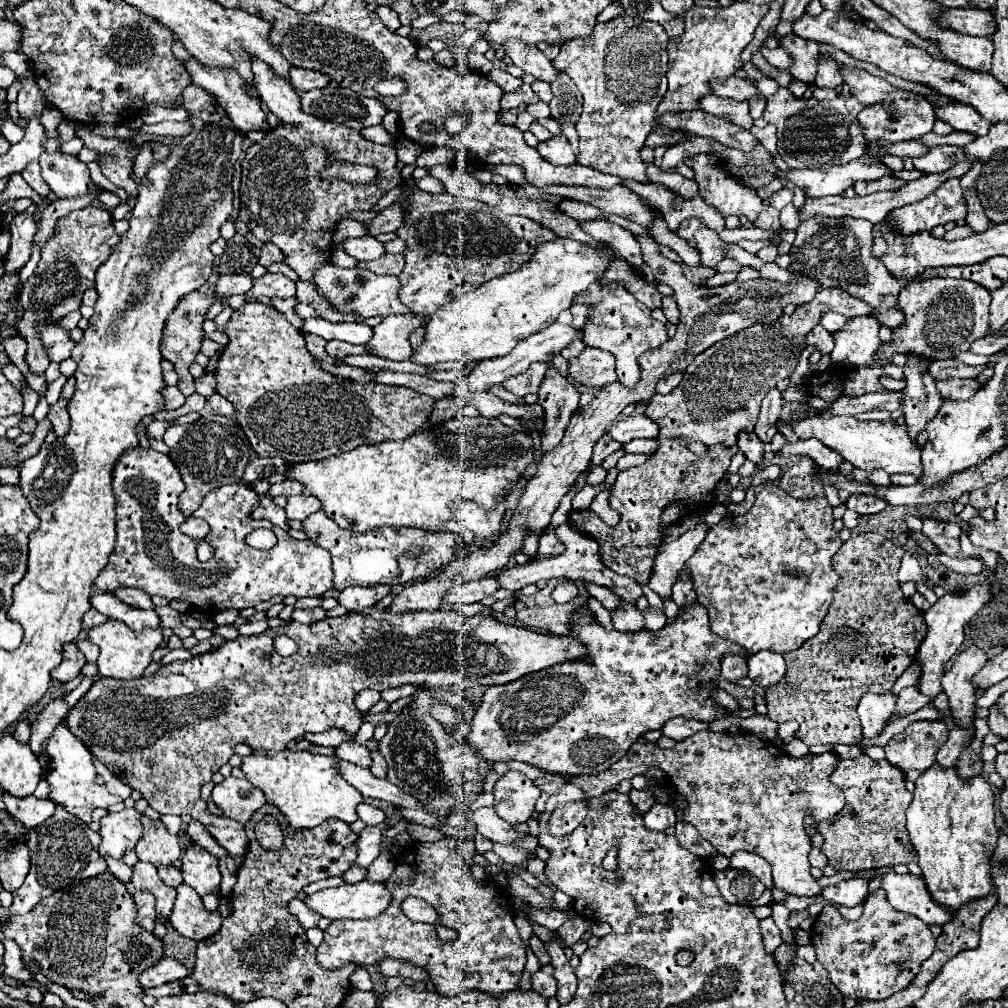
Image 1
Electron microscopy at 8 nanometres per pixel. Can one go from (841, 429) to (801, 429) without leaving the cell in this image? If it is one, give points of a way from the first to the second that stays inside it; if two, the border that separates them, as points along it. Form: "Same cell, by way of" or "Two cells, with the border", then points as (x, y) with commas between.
Same cell, by way of (828, 428), (815, 423)

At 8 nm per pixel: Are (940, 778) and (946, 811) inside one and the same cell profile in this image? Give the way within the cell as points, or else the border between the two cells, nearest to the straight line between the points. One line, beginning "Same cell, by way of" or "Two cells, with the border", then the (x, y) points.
Same cell, by way of (942, 801)

